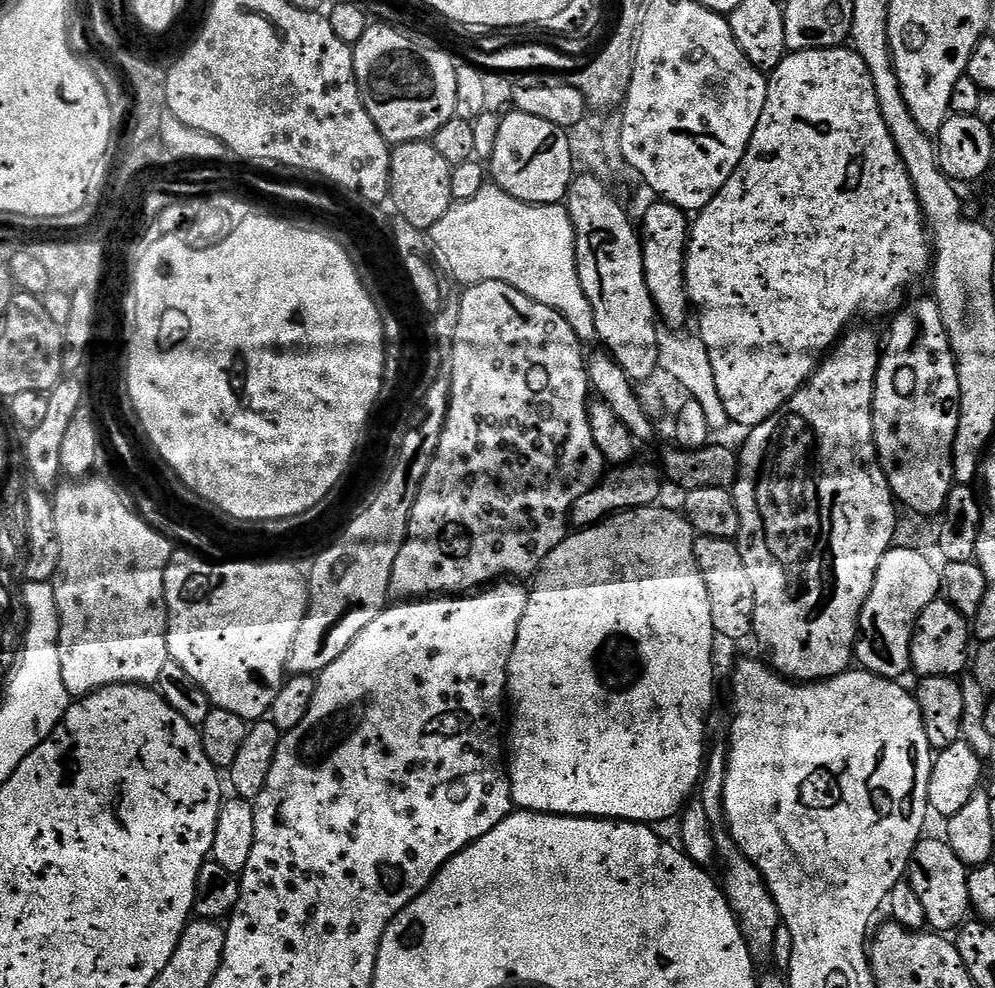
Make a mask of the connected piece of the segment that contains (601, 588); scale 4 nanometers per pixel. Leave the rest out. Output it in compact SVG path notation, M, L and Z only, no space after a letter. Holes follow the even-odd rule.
M653 506L651 508L635 508L633 512L618 512L602 520L590 528L582 528L573 531L556 549L544 560L543 566L534 577L531 585L526 614L518 626L518 638L514 642L514 650L510 654L508 663L508 691L507 695L516 703L516 709L511 709L510 724L512 720L512 732L510 728L510 759L507 761L508 777L512 783L512 802L517 809L525 812L547 812L554 816L579 816L581 818L603 818L605 820L618 820L621 822L635 822L656 826L659 820L668 820L674 817L684 808L690 796L697 791L702 780L702 773L706 767L706 744L704 748L704 731L708 728L708 711L712 708L712 687L716 684L716 668L712 665L712 651L716 648L718 637L714 626L714 614L710 604L710 594L706 590L706 582L702 578L702 570L696 561L697 533L692 531L692 524L679 511L671 512L668 508ZM604 648L616 648L604 656Z

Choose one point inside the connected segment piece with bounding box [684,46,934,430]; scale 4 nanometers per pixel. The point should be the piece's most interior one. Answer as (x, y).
(820, 221)

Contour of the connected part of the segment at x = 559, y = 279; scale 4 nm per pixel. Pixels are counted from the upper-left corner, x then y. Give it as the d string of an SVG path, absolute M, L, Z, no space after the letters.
M486 186L474 198L453 203L448 213L430 230L434 252L444 259L460 286L497 280L506 282L522 294L550 306L570 322L574 334L581 342L597 339L595 314L580 285L576 269L576 235L567 207L559 204L527 204L495 186Z

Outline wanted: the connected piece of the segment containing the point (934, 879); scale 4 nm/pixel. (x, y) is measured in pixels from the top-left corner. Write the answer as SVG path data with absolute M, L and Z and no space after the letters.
M921 839L912 852L910 883L912 889L918 894L918 898L922 898L922 910L926 910L928 919L927 927L937 934L948 934L951 933L951 928L959 929L969 919L971 898L968 876L970 868L959 860L947 839L928 839Z

